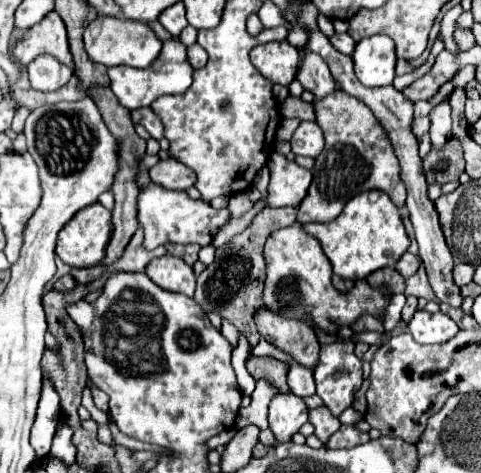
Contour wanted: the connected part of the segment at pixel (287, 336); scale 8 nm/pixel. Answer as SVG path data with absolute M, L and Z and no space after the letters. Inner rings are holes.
M258 308L254 312L254 320L262 338L272 342L276 348L292 354L292 358L296 358L296 362L302 366L316 366L320 342L308 324L282 316L280 312L272 312L268 308Z

